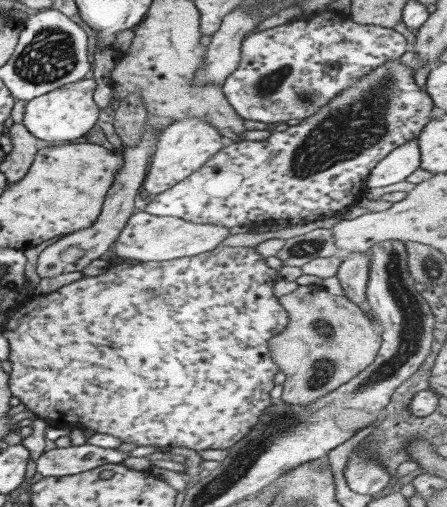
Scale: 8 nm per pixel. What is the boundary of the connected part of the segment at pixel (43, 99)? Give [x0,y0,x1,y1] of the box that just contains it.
[21,76,99,143]

